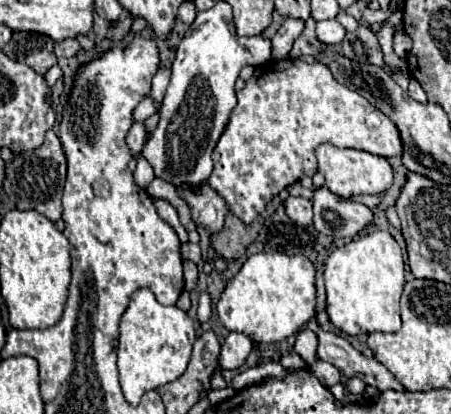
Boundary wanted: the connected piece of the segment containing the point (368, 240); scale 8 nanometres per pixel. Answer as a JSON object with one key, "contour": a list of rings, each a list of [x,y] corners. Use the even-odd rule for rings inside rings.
{"contour":[[[371,232],[335,248],[325,262],[323,272],[331,324],[349,336],[401,330],[397,308],[405,284],[403,266],[401,248],[389,232]]]}

